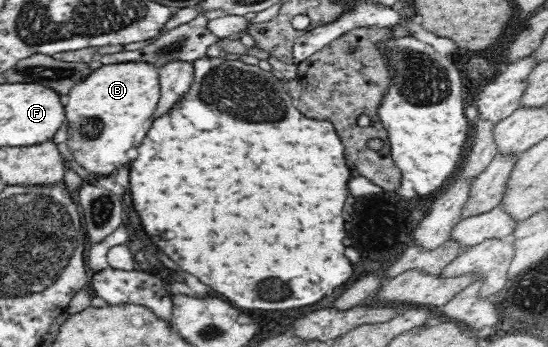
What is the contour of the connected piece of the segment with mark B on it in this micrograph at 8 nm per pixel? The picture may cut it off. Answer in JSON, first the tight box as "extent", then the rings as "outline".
{"extent":[65,61,161,176],"outline":[[[126,61],[110,65],[102,65],[88,75],[86,81],[80,81],[74,89],[70,89],[65,101],[65,116],[68,119],[66,141],[69,150],[72,151],[76,163],[88,169],[90,173],[98,176],[109,176],[120,165],[128,163],[124,161],[126,151],[134,145],[134,135],[138,129],[144,127],[144,121],[152,117],[156,103],[161,96],[161,86],[158,67],[147,61]]]}

